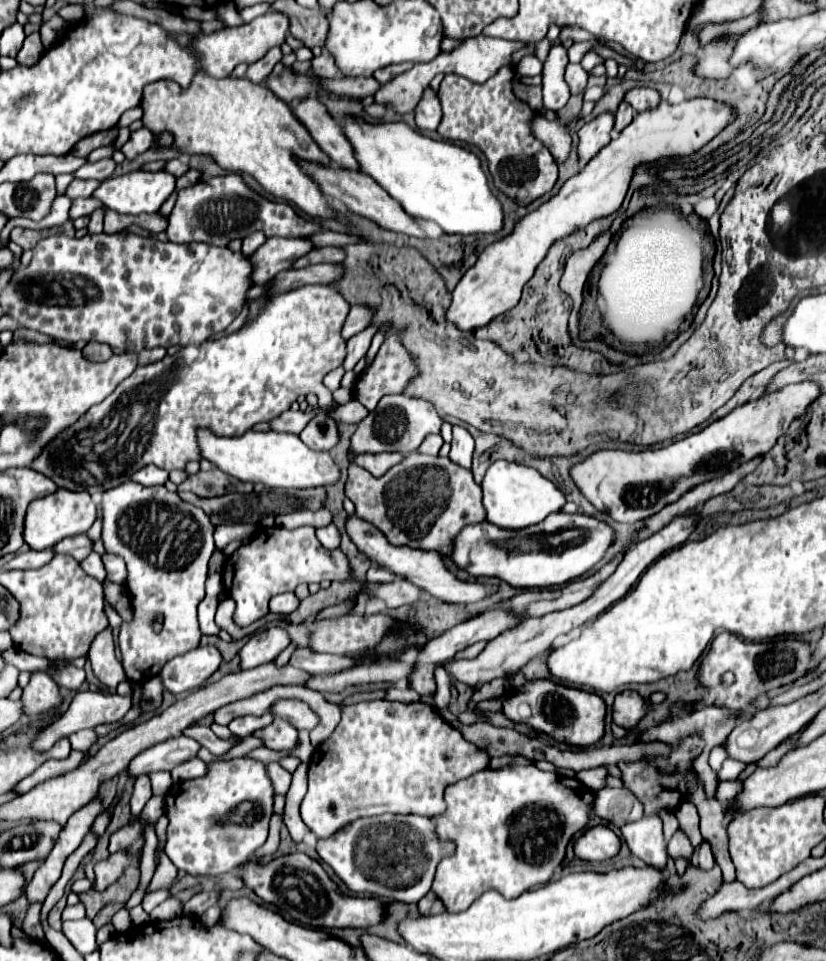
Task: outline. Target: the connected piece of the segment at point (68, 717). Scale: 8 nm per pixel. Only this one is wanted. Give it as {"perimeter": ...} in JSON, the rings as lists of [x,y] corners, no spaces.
{"perimeter":[[[78,692],[70,704],[70,708],[60,716],[58,722],[54,722],[50,728],[46,728],[42,734],[38,734],[38,738],[34,740],[34,748],[44,752],[48,750],[56,740],[60,740],[62,736],[70,736],[78,730],[84,728],[96,728],[98,724],[110,724],[120,720],[132,706],[132,694],[128,696],[120,696],[120,694],[102,694],[102,692]]]}

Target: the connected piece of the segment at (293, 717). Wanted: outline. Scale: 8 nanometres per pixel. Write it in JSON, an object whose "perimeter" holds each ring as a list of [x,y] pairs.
{"perimeter":[[[278,700],[270,706],[270,712],[288,720],[296,730],[312,730],[318,724],[318,716],[302,700]]]}

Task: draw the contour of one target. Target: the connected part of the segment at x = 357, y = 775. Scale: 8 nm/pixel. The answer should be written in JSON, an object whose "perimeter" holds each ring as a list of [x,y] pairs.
{"perimeter":[[[372,700],[346,706],[342,710],[342,720],[332,732],[332,736],[322,742],[308,770],[308,794],[302,800],[300,812],[304,824],[318,836],[328,838],[338,832],[342,826],[350,824],[356,818],[380,816],[380,814],[420,814],[420,816],[440,816],[446,810],[444,790],[458,780],[472,776],[488,768],[490,754],[468,742],[460,730],[452,728],[438,712],[424,702],[388,702]]]}

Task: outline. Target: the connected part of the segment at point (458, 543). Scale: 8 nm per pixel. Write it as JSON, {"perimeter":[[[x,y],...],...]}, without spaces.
{"perimeter":[[[554,512],[522,530],[506,530],[484,520],[458,532],[450,560],[470,576],[498,578],[512,588],[550,588],[582,576],[600,562],[612,544],[612,534],[604,522],[586,514]]]}

